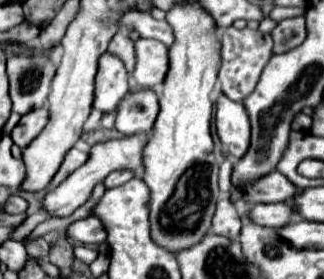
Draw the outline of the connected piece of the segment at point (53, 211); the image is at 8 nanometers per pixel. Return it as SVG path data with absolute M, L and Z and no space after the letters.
M136 134L120 140L108 140L102 144L96 144L90 148L90 158L84 166L80 166L76 172L72 172L62 184L50 190L44 197L42 210L48 212L50 218L66 218L72 216L92 194L92 188L104 180L112 170L118 168L130 168L130 170L140 170L142 168L142 150L146 144L146 134Z

